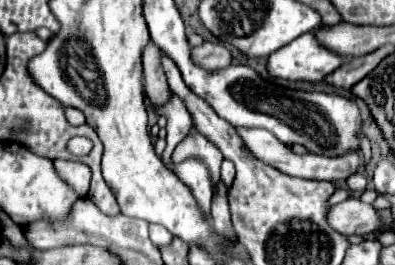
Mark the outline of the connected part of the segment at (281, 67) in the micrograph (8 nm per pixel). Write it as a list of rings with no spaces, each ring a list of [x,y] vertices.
[[[318,30],[306,32],[304,36],[274,52],[268,58],[268,72],[286,80],[320,82],[348,62],[348,58],[320,44],[316,34]]]

